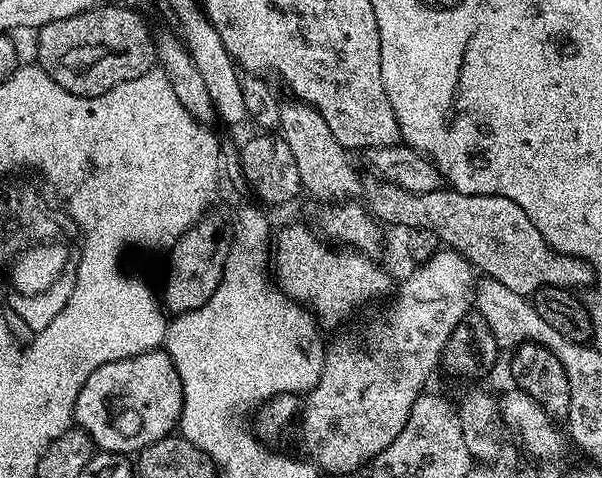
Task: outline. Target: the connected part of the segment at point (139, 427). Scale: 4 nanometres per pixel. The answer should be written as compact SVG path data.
M159 350L136 354L132 358L120 358L92 370L76 398L72 420L83 432L90 435L95 449L102 452L137 454L141 448L152 446L152 442L160 442L160 438L171 435L177 429L181 413L182 387L176 374L176 366L165 350Z

